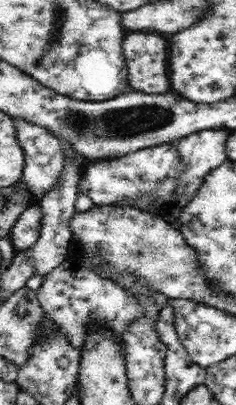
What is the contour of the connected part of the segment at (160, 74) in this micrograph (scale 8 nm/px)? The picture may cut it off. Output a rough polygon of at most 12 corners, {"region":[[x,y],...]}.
{"region":[[128,32],[122,46],[133,90],[169,91],[167,39]]}

